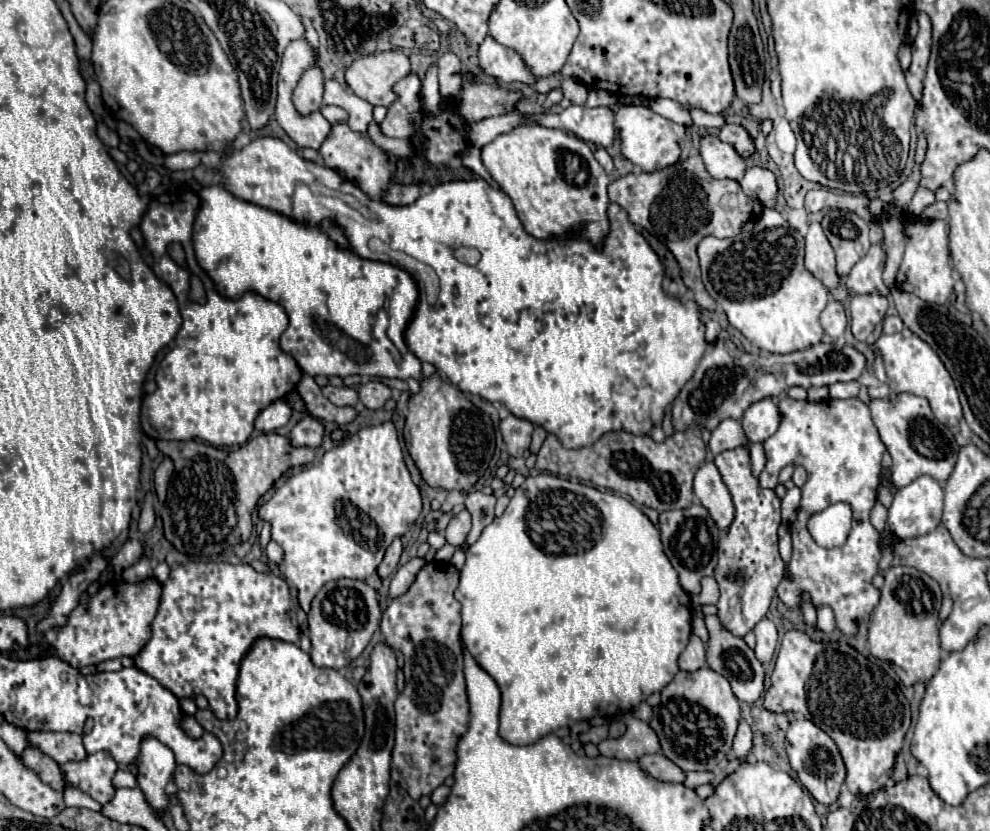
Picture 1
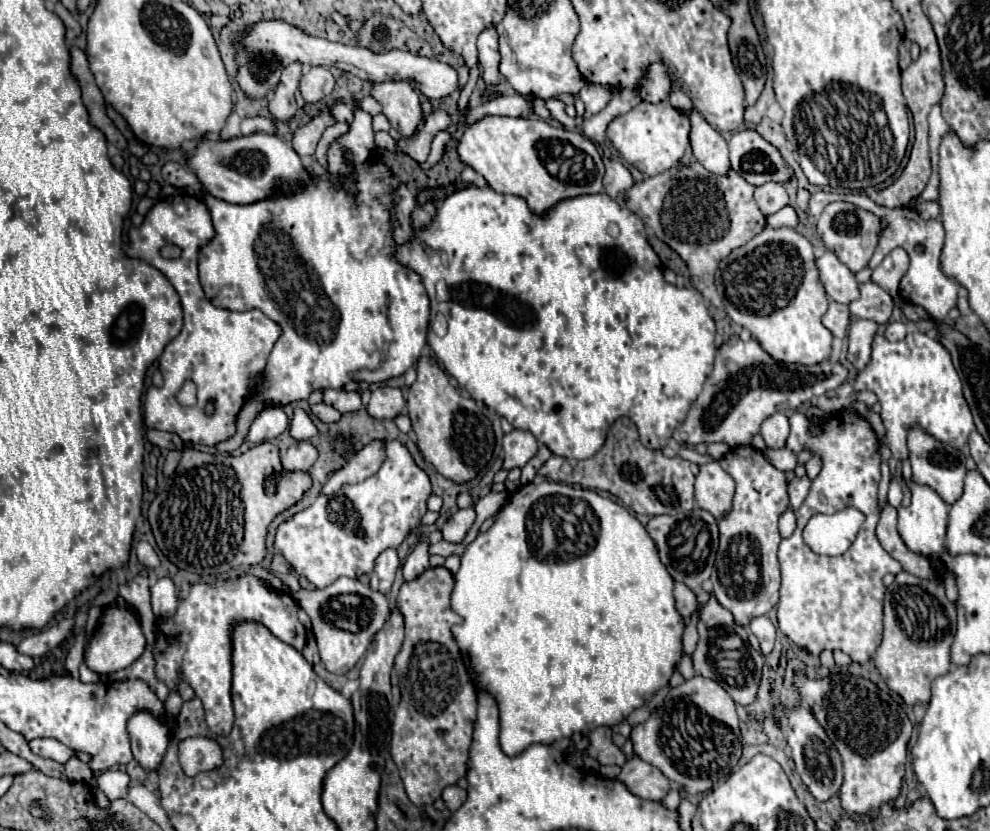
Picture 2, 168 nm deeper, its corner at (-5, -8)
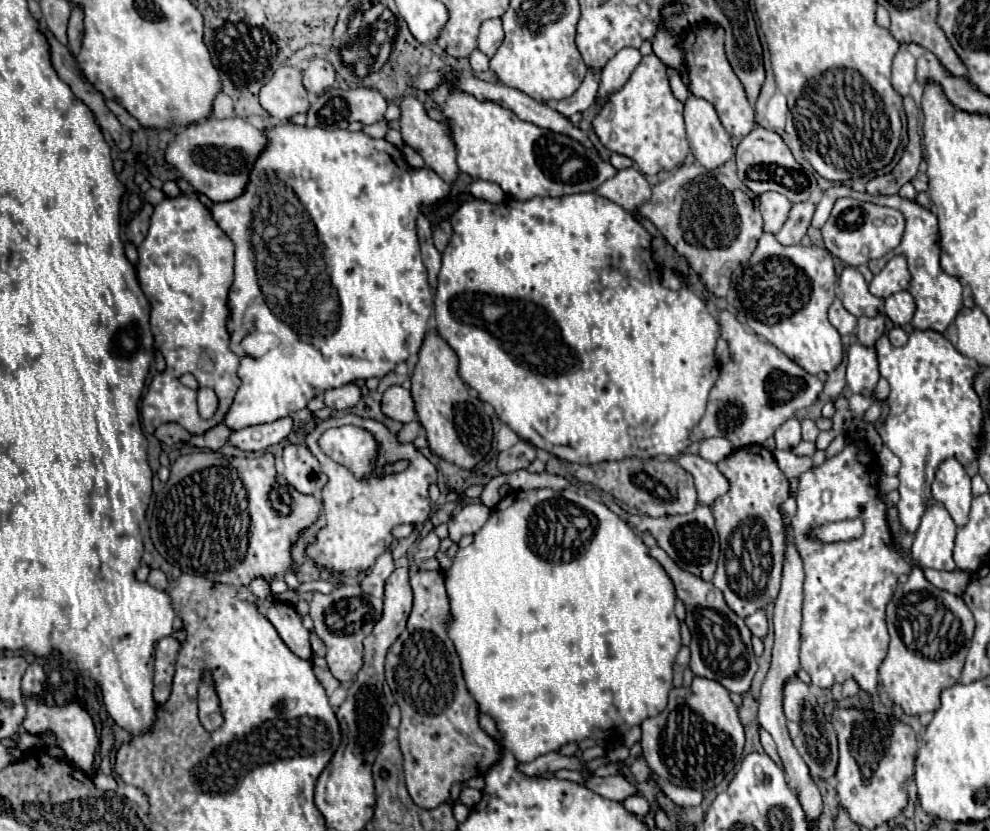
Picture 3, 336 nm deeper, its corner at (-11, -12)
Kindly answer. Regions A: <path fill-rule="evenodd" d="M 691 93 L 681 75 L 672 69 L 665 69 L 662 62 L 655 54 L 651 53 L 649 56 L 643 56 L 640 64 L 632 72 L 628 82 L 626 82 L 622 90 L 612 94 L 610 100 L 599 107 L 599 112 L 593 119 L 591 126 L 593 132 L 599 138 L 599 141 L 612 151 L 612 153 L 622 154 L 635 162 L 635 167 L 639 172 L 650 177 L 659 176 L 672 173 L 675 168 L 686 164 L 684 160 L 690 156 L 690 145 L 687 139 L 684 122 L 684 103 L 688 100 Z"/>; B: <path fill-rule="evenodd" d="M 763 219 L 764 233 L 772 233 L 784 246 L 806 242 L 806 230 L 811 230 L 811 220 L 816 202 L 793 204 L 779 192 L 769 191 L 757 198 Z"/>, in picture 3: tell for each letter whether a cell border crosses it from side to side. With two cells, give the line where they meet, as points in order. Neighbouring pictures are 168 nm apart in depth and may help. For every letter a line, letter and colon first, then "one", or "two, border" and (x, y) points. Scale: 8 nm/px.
A: two, border (667, 69), (666, 75), (670, 91), (683, 103)
B: two, border (793, 204), (785, 220), (775, 235)

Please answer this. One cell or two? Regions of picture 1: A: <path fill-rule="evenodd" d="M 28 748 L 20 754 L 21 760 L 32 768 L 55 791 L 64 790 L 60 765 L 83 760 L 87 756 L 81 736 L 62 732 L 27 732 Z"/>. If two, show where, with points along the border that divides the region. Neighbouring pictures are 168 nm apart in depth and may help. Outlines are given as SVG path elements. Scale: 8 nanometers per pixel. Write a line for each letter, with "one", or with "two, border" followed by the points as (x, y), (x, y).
A: two, border (29, 745), (38, 748), (60, 764)

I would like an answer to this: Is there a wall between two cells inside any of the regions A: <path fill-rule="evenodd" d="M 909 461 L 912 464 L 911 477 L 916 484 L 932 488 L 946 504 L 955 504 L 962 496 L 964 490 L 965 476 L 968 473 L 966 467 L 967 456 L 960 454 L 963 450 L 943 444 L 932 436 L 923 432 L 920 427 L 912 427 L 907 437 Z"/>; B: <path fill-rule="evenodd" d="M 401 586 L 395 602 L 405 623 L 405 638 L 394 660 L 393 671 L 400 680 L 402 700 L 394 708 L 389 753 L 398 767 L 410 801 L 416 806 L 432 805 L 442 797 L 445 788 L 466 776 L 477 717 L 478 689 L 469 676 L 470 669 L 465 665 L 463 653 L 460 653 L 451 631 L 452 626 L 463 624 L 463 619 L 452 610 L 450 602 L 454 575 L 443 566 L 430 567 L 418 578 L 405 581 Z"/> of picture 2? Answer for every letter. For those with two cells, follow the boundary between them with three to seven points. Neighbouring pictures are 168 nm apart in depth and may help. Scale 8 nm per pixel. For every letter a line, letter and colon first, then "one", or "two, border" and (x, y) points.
A: one
B: one

